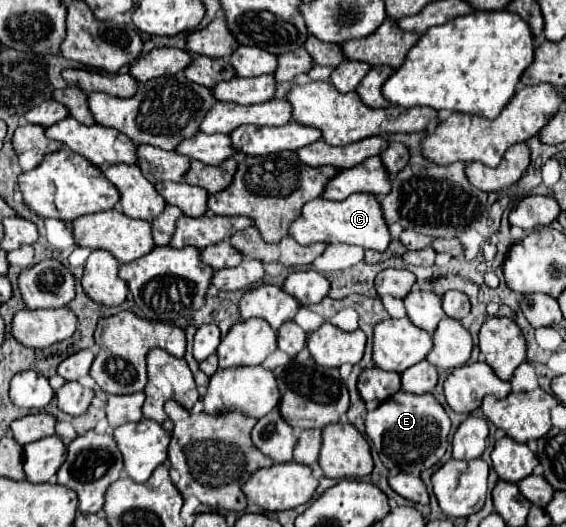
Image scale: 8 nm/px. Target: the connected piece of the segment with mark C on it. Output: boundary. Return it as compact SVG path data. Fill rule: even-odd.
M354 193L344 201L330 201L324 197L312 199L304 205L300 221L292 223L292 237L300 245L312 245L312 243L348 243L348 245L360 245L364 249L374 251L386 251L386 247L392 241L388 223L384 219L384 211L372 193Z

